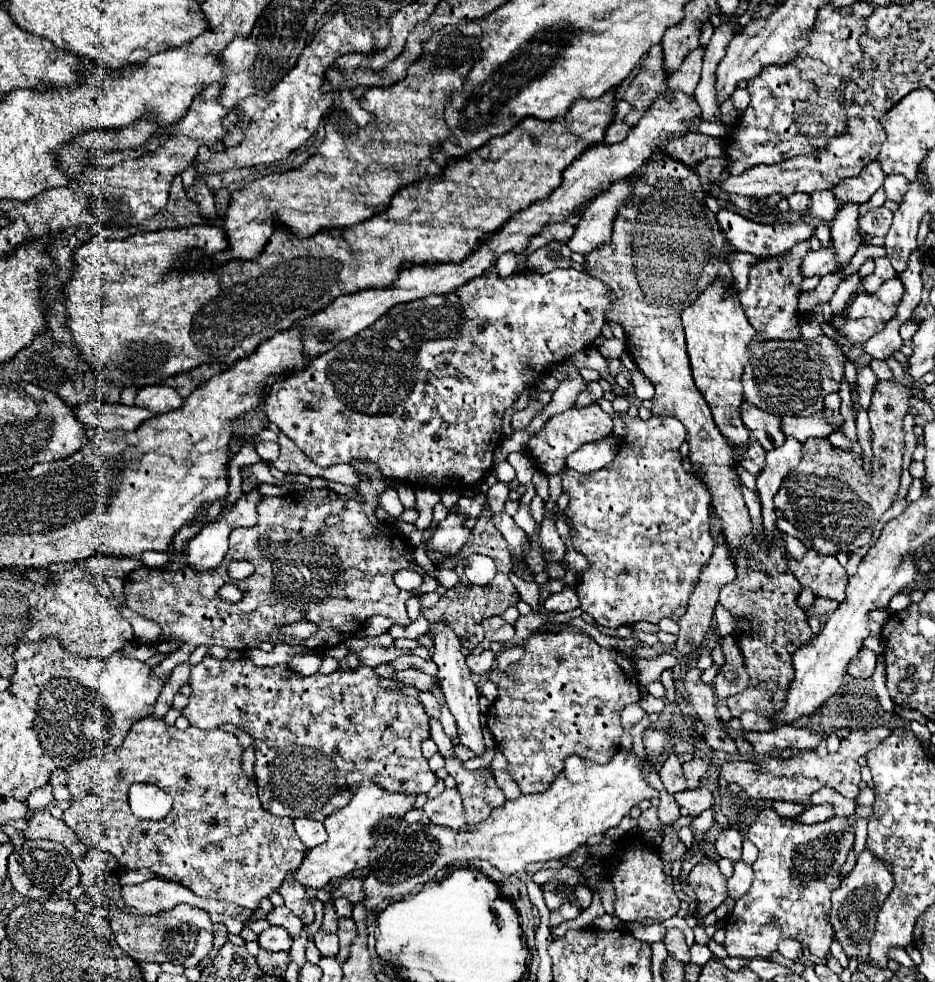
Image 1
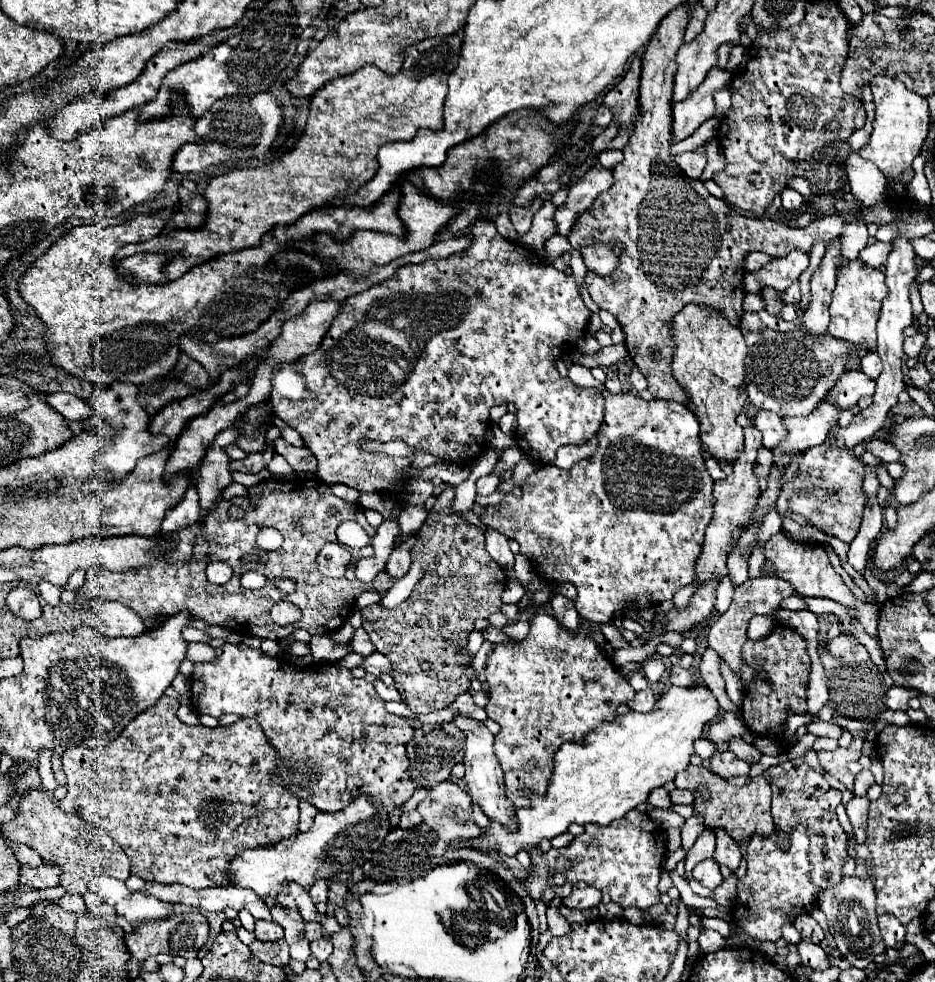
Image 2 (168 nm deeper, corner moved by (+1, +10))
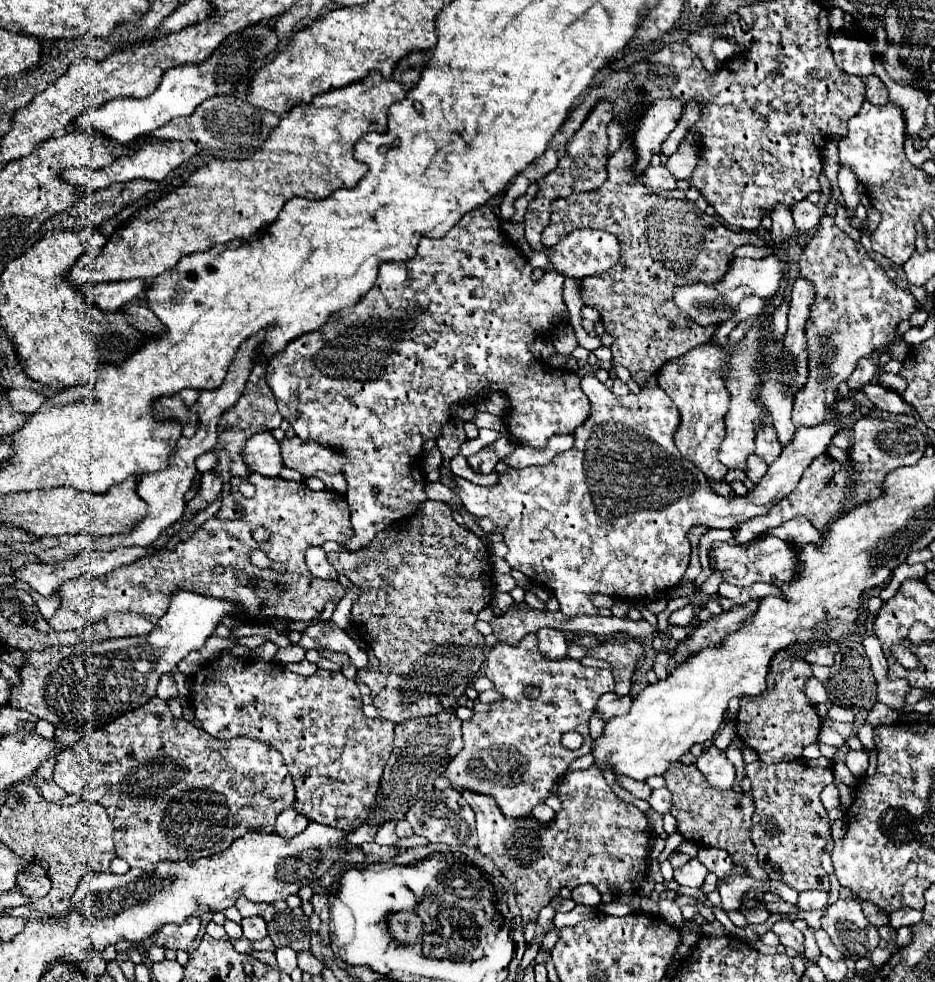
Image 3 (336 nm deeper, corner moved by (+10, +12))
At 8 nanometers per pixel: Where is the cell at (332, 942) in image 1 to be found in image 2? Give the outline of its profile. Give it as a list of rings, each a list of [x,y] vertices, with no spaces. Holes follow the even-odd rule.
[[[330,938],[314,940],[314,942],[310,942],[310,946],[312,946],[312,956],[320,962],[326,962],[328,956],[332,954],[332,940]]]

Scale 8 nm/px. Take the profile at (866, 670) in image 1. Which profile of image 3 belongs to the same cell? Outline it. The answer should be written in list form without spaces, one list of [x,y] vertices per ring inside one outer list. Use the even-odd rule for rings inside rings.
[[[819,646],[813,648],[805,654],[805,660],[809,664],[819,664],[819,666],[831,666],[833,664],[833,652],[829,650],[829,646]]]

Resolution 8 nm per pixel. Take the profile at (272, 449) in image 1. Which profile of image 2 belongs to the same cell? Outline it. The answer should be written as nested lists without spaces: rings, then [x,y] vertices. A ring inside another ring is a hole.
[[[276,438],[274,440],[274,450],[276,450],[276,454],[286,458],[286,462],[292,466],[292,470],[296,474],[316,472],[316,458],[308,448],[296,448],[296,446],[288,444],[284,438]]]

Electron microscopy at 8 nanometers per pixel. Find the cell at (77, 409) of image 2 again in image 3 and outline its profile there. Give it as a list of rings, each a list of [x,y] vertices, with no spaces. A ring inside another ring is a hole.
[[[25,388],[5,390],[5,394],[11,400],[11,406],[21,414],[33,414],[45,402],[45,396],[41,396],[33,390],[25,390]]]

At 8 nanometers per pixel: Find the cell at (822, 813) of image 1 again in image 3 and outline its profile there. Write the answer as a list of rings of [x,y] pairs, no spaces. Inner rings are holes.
[[[829,784],[823,788],[821,792],[821,802],[827,810],[833,810],[839,806],[839,792],[837,792],[837,786],[835,784]]]

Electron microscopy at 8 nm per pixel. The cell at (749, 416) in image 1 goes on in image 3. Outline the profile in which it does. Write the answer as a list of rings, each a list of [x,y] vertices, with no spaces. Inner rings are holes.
[[[765,424],[757,432],[757,438],[755,438],[755,454],[761,456],[767,464],[773,464],[775,458],[781,454],[781,444],[779,444],[779,438],[777,438],[773,426]]]

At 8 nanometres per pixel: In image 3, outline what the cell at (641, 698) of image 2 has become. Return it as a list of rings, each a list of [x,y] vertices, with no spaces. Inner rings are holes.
[[[615,692],[603,694],[595,706],[595,712],[601,714],[601,718],[607,722],[615,716],[625,716],[631,706],[631,696],[617,696]]]

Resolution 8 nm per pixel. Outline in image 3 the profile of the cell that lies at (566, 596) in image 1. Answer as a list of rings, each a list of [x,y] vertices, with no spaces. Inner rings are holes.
[[[541,628],[537,632],[539,638],[539,650],[545,654],[545,658],[563,658],[567,652],[567,640],[563,632],[555,628]]]

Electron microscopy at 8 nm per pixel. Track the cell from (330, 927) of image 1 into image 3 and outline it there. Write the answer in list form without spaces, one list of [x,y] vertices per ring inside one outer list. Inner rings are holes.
[[[285,908],[273,916],[273,920],[267,924],[269,936],[275,944],[275,948],[291,946],[293,950],[309,950],[309,918],[301,908]]]

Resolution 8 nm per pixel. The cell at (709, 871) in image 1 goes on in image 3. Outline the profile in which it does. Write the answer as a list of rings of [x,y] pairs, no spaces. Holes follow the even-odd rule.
[[[691,858],[685,866],[677,868],[675,870],[675,882],[679,882],[681,886],[691,886],[691,888],[701,888],[703,880],[707,876],[707,868],[697,860],[697,858]]]

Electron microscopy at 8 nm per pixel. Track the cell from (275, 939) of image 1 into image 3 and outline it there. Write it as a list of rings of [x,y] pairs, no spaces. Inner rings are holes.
[[[251,916],[251,918],[243,918],[241,920],[241,926],[243,926],[243,936],[247,940],[261,940],[267,936],[267,924],[263,918],[259,916]]]

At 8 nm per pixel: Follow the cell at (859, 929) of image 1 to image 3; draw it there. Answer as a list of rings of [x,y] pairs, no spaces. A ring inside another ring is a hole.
[[[857,898],[837,900],[833,906],[829,906],[821,918],[821,928],[831,936],[833,944],[843,952],[843,956],[851,960],[869,958],[881,940],[877,928],[869,926],[867,918],[863,916]]]

